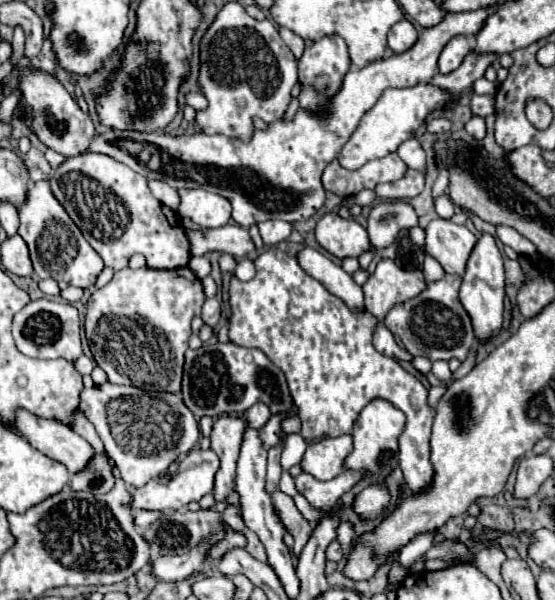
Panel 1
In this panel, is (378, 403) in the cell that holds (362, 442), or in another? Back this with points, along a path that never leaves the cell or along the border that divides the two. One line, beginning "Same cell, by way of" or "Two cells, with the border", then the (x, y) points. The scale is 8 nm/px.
Same cell, by way of (367, 441)

